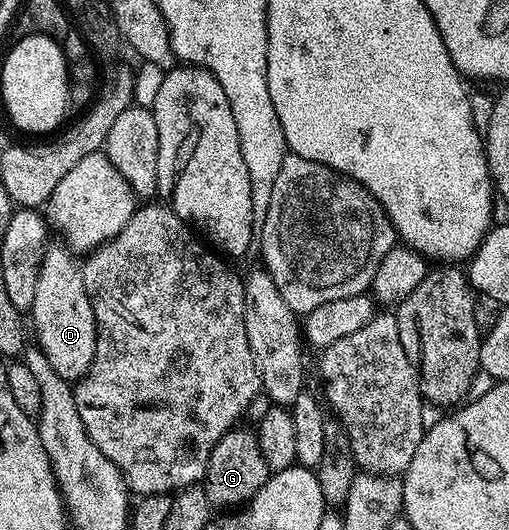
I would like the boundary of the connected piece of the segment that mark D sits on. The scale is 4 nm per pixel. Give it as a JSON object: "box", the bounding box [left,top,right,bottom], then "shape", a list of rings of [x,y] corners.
{"box":[31,243,97,382],"shape":[[[50,243],[41,259],[39,278],[35,282],[35,302],[31,309],[31,328],[37,331],[36,347],[47,354],[47,362],[51,362],[59,378],[76,382],[87,374],[95,358],[97,323],[83,286],[81,264],[64,243]]]}

